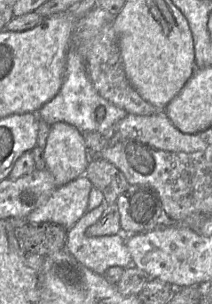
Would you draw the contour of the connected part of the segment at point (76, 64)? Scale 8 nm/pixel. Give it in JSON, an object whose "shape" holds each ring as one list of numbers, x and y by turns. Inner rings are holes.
{"shape":[[70,43,61,89,52,100,40,108,37,115,39,119,39,130,36,145,45,149,50,128,57,122,70,124,76,127,81,133,96,131,101,134,107,134,108,131,126,117,128,113,100,96,87,75,86,66,82,57,71,47]]}

